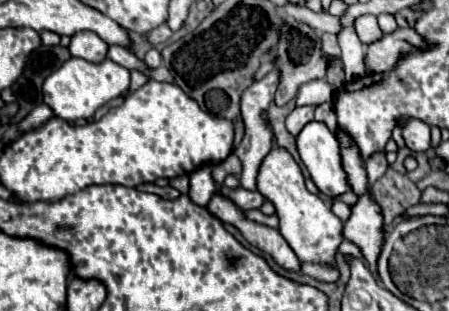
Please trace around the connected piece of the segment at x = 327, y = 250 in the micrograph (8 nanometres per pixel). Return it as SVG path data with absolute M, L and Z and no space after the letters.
M274 147L264 161L260 163L256 189L276 207L276 215L280 219L280 233L296 253L300 261L310 263L334 263L336 247L340 245L342 237L342 221L328 209L328 205L314 193L306 189L304 175L292 155L282 149Z

